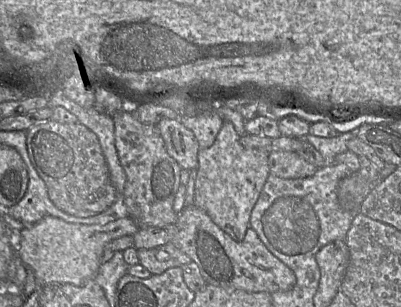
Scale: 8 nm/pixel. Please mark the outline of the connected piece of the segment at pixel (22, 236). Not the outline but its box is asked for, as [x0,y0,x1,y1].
[16,216,139,286]

